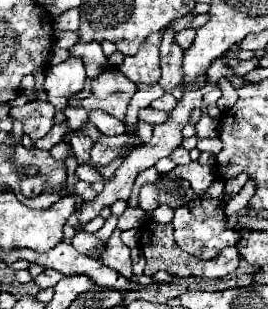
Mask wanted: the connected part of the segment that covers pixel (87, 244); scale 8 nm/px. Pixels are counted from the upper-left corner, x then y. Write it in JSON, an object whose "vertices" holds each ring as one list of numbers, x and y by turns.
{"vertices":[[77,231,75,237,73,237,73,247,75,247,79,253,87,255,87,253,91,253,91,251,103,251,103,249,105,249,105,243,99,241,99,237,93,235,93,233]]}

